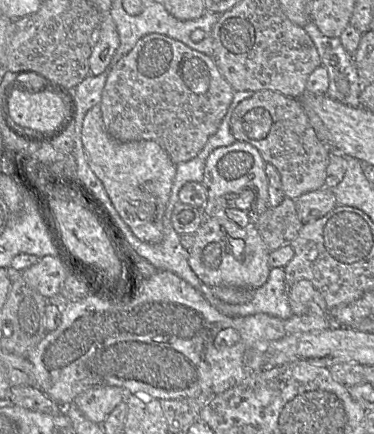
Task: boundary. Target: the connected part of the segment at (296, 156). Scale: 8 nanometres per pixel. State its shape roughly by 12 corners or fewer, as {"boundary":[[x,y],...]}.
{"boundary":[[270,90],[230,128],[286,197],[326,187],[330,148],[298,98]]}

